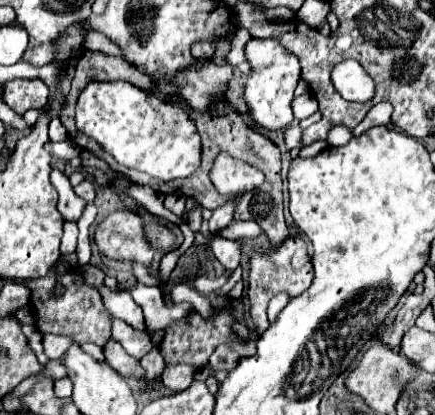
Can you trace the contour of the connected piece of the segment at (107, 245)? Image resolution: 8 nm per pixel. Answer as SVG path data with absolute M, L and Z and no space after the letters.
M121 208L109 214L95 230L99 250L117 262L151 264L155 250L145 236L143 218L133 208Z

